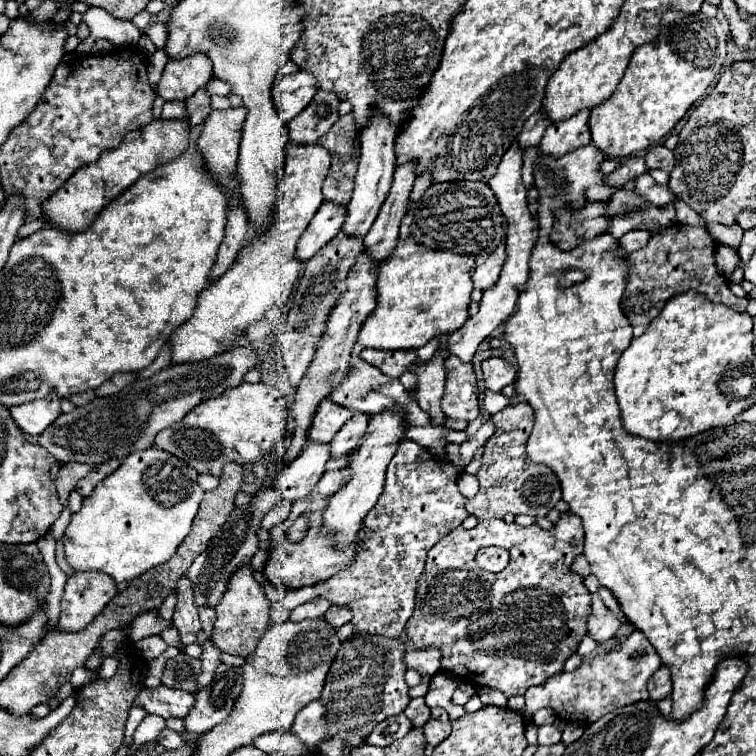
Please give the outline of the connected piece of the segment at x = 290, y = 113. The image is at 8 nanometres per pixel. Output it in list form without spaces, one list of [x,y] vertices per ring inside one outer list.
[[[305,70],[277,76],[273,82],[273,104],[279,118],[285,124],[293,120],[313,100],[317,90],[315,78],[311,78]]]

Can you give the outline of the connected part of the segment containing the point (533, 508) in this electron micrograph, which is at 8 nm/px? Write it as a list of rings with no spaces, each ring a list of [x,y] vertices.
[[[527,402],[509,404],[489,420],[495,426],[495,434],[485,442],[485,452],[481,456],[483,464],[477,472],[481,488],[473,498],[467,500],[467,512],[479,520],[503,518],[507,512],[545,516],[561,500],[561,486],[557,476],[547,466],[535,464],[527,458],[525,442],[533,428],[531,406]]]

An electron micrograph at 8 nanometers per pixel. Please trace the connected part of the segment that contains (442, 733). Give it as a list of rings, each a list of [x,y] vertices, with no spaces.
[[[429,718],[427,724],[423,726],[423,734],[425,734],[427,744],[437,746],[439,742],[443,742],[451,734],[451,722],[441,722],[441,720]]]

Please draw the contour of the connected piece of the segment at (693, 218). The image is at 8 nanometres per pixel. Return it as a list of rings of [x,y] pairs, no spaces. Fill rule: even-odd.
[[[682,200],[675,203],[676,219],[679,223],[691,226],[706,226],[705,220]]]

